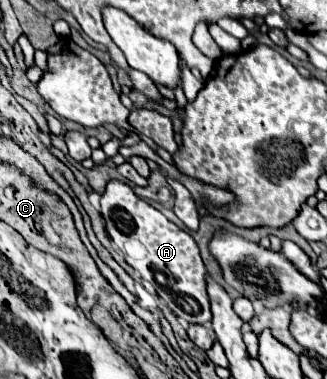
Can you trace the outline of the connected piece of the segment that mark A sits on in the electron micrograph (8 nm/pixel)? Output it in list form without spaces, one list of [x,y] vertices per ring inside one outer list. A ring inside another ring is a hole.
[[[118,179],[108,181],[106,191],[102,193],[102,199],[100,199],[100,207],[102,207],[102,217],[106,221],[106,231],[112,237],[114,245],[122,251],[126,263],[132,265],[140,275],[142,275],[142,265],[150,267],[152,285],[156,287],[158,295],[162,299],[166,299],[168,307],[174,311],[174,315],[186,319],[188,323],[206,323],[206,321],[210,321],[210,301],[208,301],[208,293],[206,293],[206,267],[202,263],[198,245],[192,239],[192,235],[188,231],[180,229],[178,225],[174,225],[172,221],[168,221],[158,209],[154,209],[144,199],[140,199],[128,183],[118,181]]]

